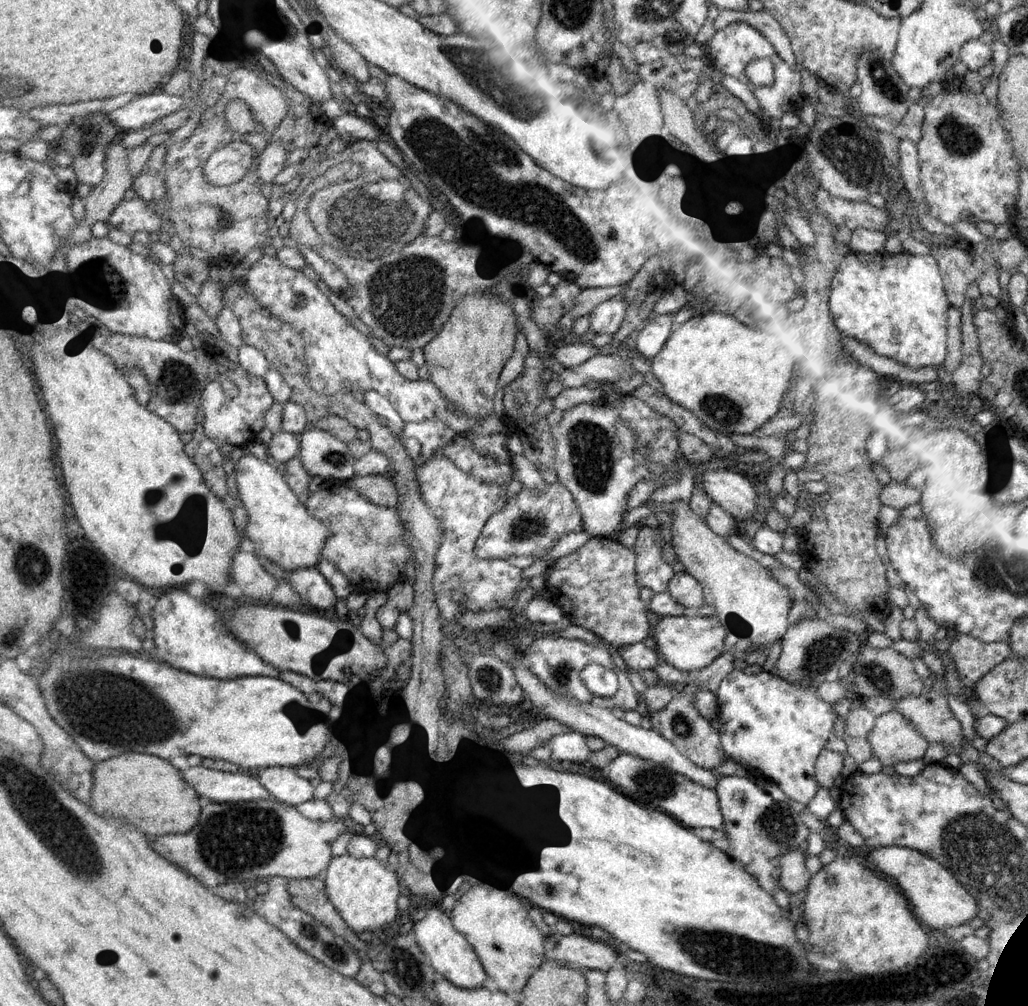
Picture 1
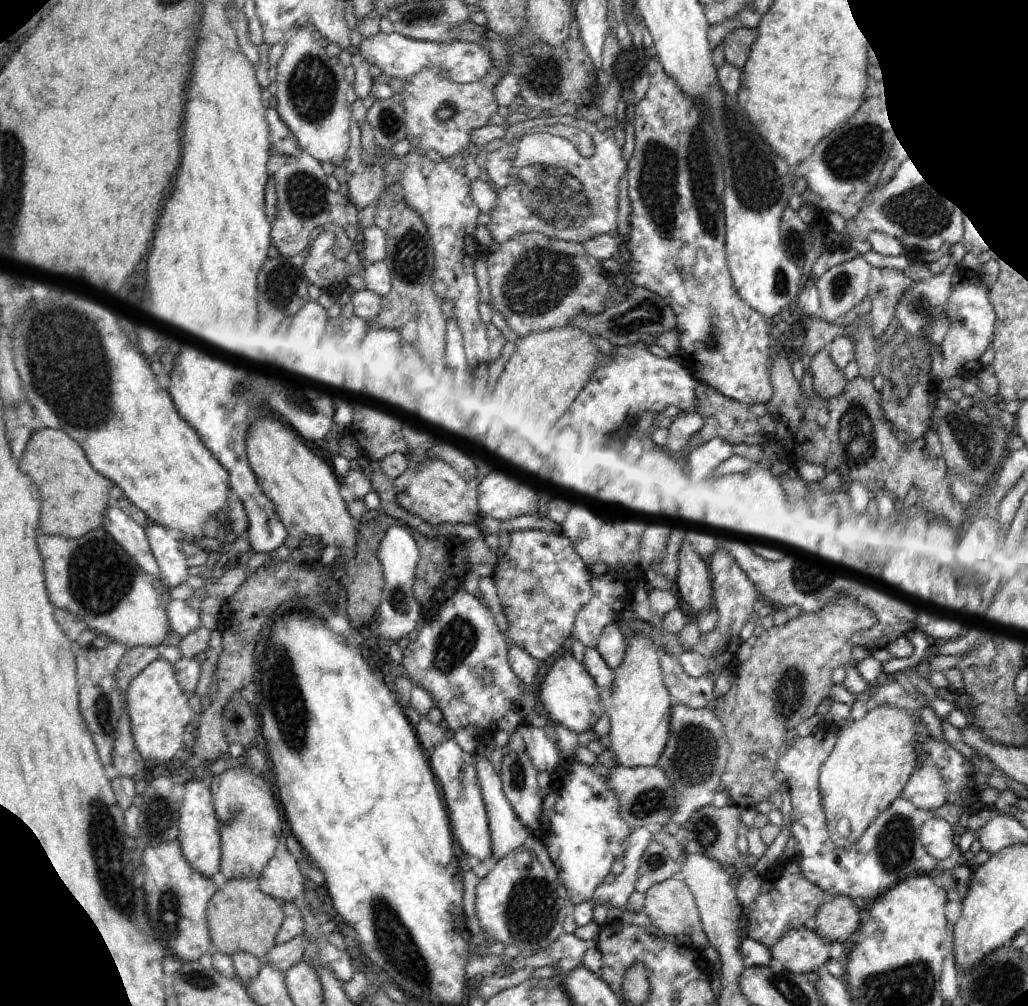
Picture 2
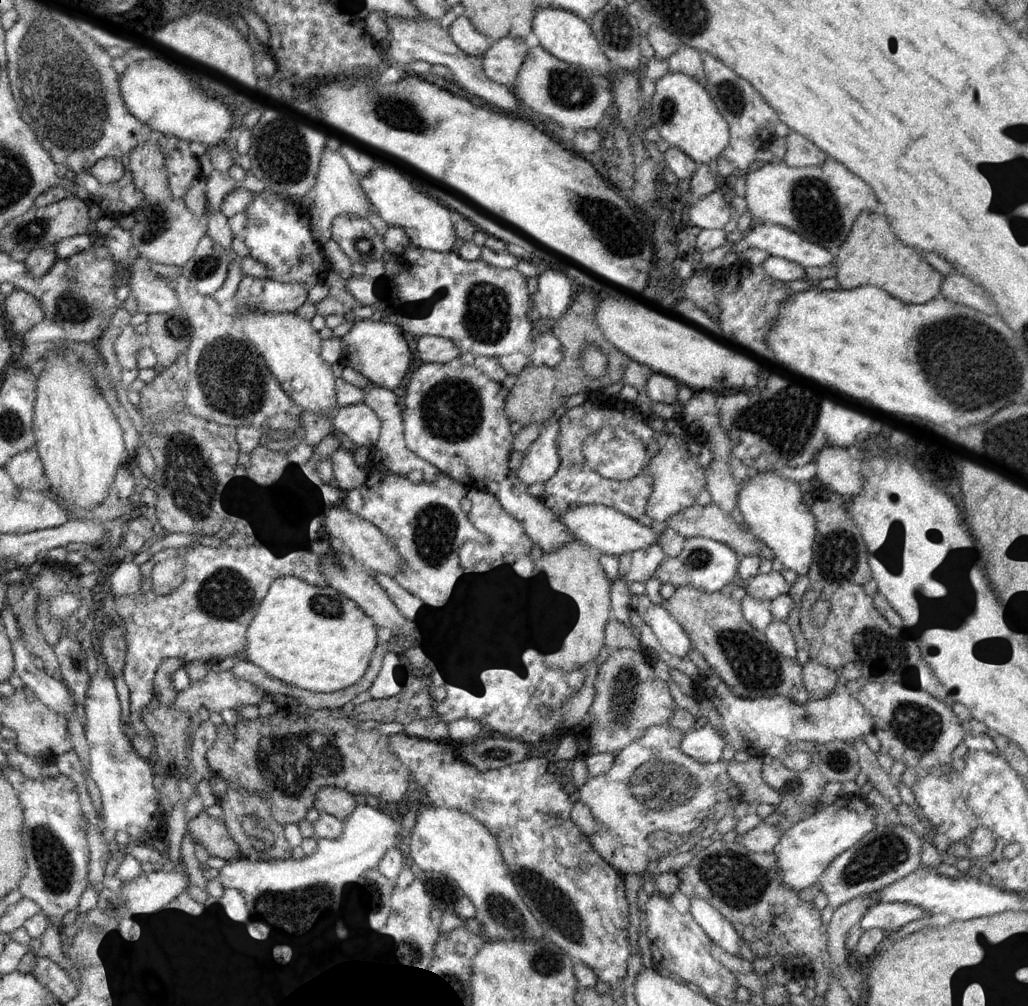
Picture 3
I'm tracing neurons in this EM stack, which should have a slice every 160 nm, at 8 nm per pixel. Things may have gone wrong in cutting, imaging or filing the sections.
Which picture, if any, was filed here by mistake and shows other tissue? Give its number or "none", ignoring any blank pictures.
none

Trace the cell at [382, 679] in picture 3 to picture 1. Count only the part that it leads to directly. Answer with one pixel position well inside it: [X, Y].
[650, 339]

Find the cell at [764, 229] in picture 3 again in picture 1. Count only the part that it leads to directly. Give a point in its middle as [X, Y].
[214, 784]

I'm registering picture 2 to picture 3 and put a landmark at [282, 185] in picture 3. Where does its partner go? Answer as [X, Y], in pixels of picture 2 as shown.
[546, 883]

